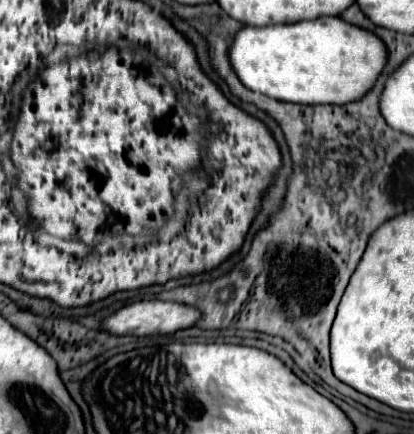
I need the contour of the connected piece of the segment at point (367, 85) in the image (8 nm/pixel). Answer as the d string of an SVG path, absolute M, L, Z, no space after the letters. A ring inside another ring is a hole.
M339 16L261 28L245 26L231 48L231 64L249 90L295 104L347 104L361 100L375 86L387 60L389 50L379 36Z

